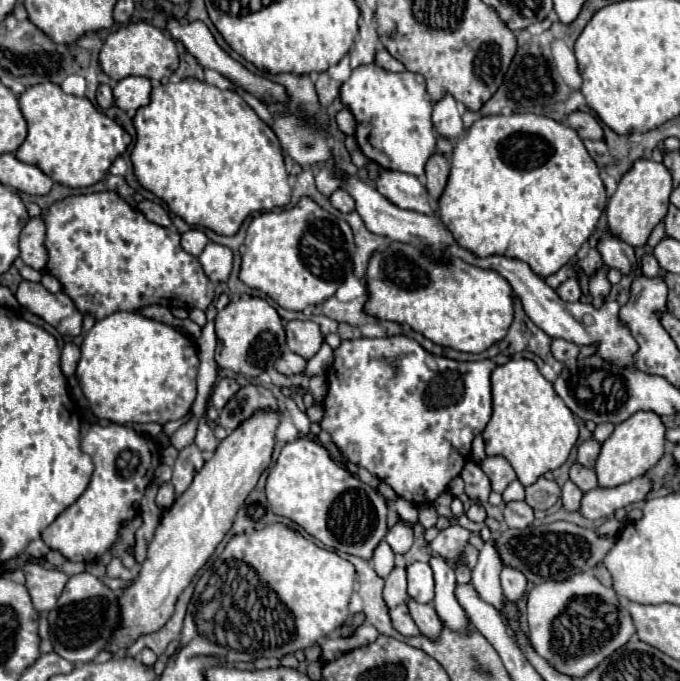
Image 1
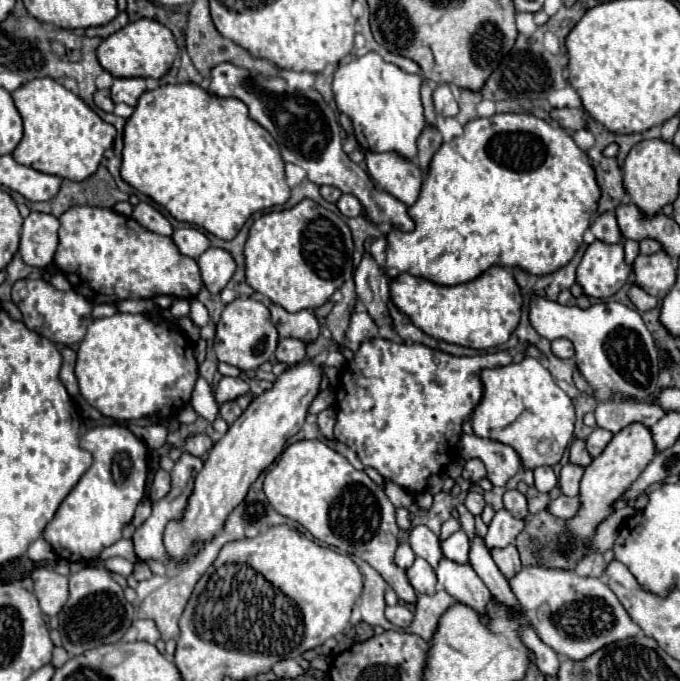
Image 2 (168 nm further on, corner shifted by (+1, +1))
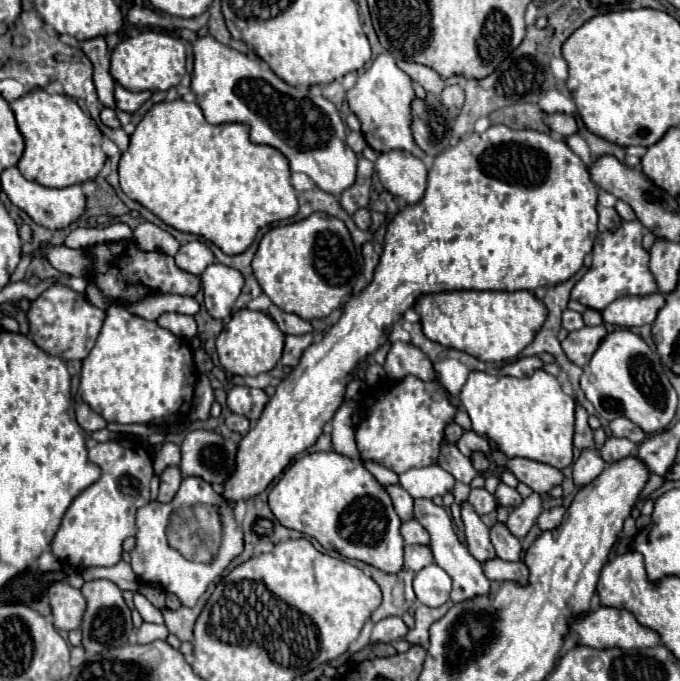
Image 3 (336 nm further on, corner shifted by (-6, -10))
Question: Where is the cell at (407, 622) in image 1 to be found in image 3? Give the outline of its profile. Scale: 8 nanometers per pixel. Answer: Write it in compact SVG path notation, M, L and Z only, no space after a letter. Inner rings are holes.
M386 617L374 623L370 633L370 643L394 643L408 633L408 627L400 617Z

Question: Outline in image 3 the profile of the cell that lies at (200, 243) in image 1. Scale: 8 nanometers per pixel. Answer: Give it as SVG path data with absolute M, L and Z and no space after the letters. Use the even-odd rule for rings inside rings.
M192 241L180 247L180 251L174 257L176 265L192 275L200 275L208 265L214 263L214 253L200 241Z

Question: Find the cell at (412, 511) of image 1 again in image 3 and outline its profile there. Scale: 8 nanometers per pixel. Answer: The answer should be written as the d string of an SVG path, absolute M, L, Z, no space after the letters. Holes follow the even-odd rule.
M414 499L414 517L416 521L430 533L430 547L434 553L434 561L436 565L440 565L450 577L452 577L452 593L450 599L454 603L460 603L464 599L472 599L476 595L484 595L490 587L490 581L486 579L480 561L476 561L470 551L466 549L466 545L462 545L454 533L452 527L452 517L448 515L448 511L440 505L434 505L432 499Z

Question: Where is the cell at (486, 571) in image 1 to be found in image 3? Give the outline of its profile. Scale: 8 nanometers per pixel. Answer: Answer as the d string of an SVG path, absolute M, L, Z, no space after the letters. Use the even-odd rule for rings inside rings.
M532 493L530 497L526 497L526 499L522 501L522 505L518 505L518 507L510 513L506 525L508 525L508 529L510 529L516 537L522 539L522 537L530 531L530 527L536 523L536 519L538 519L540 513L542 513L542 499L540 499L538 493Z

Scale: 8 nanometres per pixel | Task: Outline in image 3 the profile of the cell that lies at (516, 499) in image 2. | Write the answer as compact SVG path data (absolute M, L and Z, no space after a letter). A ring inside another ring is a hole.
M500 483L500 485L498 485L498 489L496 489L494 497L496 497L496 503L498 503L498 505L506 505L506 507L518 507L518 505L522 503L520 493L518 493L516 489L512 489L512 487L508 487L508 485L504 485L504 483Z

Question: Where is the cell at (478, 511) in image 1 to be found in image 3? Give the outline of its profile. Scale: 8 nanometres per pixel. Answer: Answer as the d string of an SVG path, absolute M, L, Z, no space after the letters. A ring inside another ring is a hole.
M480 487L480 489L470 489L468 501L474 505L474 509L476 509L478 515L486 515L486 513L490 513L490 511L496 509L494 495L488 493L484 487Z

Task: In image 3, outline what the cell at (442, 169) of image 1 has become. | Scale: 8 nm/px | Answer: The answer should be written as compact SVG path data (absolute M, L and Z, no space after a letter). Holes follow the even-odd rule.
M426 93L424 99L414 99L412 105L412 137L418 143L426 155L436 157L440 151L446 149L450 135L452 135L452 123L454 115L442 105L440 97L434 93Z

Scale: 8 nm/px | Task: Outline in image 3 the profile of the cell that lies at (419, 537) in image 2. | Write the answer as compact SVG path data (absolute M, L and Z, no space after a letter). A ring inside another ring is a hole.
M416 519L402 521L400 533L406 543L428 543L428 531L424 531L424 527Z

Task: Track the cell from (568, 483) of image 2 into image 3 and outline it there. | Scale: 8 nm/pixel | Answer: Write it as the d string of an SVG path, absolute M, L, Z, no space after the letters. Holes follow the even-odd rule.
M584 449L580 457L574 461L574 483L578 487L588 485L592 479L596 479L602 473L604 467L606 463L600 457L600 449Z

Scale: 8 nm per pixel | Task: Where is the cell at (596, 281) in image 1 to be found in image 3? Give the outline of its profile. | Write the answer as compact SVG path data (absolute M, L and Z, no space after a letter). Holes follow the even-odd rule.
M634 219L634 221L622 221L616 231L598 233L592 251L592 265L584 273L584 277L572 287L570 297L590 309L604 311L606 305L610 305L620 297L626 295L646 297L658 293L656 279L648 267L650 253L642 247L642 231L644 225L638 219Z

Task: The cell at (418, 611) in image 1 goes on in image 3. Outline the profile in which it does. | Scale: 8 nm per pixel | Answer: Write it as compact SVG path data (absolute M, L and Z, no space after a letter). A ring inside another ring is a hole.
M320 451L320 453L308 453L296 459L282 473L280 481L268 493L268 503L274 517L284 527L296 529L304 535L318 539L318 543L326 549L334 549L348 559L366 561L368 565L378 567L386 573L396 573L404 565L404 559L402 559L404 539L400 539L400 517L394 511L390 495L362 463L356 463L346 455L340 455L336 451Z

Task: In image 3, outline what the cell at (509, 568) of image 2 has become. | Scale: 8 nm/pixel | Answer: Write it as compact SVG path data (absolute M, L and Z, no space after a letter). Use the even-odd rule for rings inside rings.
M494 523L494 527L490 529L490 539L492 539L492 545L496 549L496 555L504 561L516 561L520 559L522 555L522 547L520 547L520 541L518 537L514 537L506 523Z

